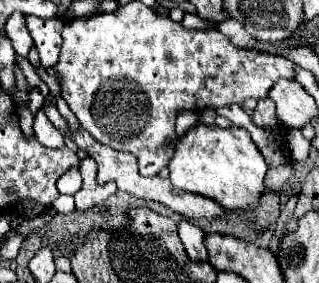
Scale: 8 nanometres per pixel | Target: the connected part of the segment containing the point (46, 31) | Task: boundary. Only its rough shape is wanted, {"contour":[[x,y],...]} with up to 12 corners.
{"contour":[[27,16],[41,66],[57,64],[63,22]]}

